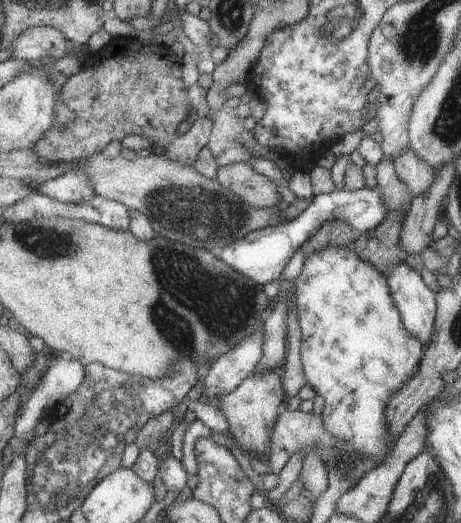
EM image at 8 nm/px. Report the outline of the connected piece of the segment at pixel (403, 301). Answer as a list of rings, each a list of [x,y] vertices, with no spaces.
[[[404,261],[387,266],[385,279],[405,329],[427,345],[436,314],[435,293]]]

